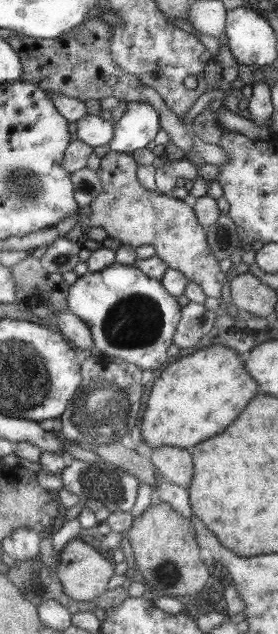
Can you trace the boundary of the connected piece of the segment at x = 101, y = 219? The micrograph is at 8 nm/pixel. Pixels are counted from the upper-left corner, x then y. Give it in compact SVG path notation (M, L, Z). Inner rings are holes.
M110 150L99 158L95 174L100 180L101 190L87 205L87 228L101 227L107 237L116 239L121 245L133 248L152 245L155 255L168 268L182 273L188 282L198 285L206 298L218 300L225 283L225 273L220 271L219 261L209 252L205 228L198 225L190 201L144 189L136 177L136 166L131 154Z

